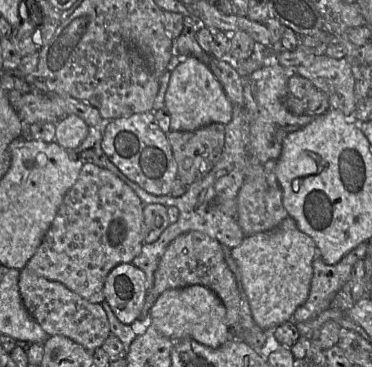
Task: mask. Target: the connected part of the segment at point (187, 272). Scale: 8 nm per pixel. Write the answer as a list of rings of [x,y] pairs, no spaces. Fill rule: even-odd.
[[[188,231],[177,236],[166,248],[154,273],[154,283],[147,292],[139,320],[144,321],[156,299],[165,290],[203,285],[214,291],[226,308],[227,324],[232,338],[243,340],[241,325],[241,298],[233,272],[230,270],[220,242],[201,231]]]

